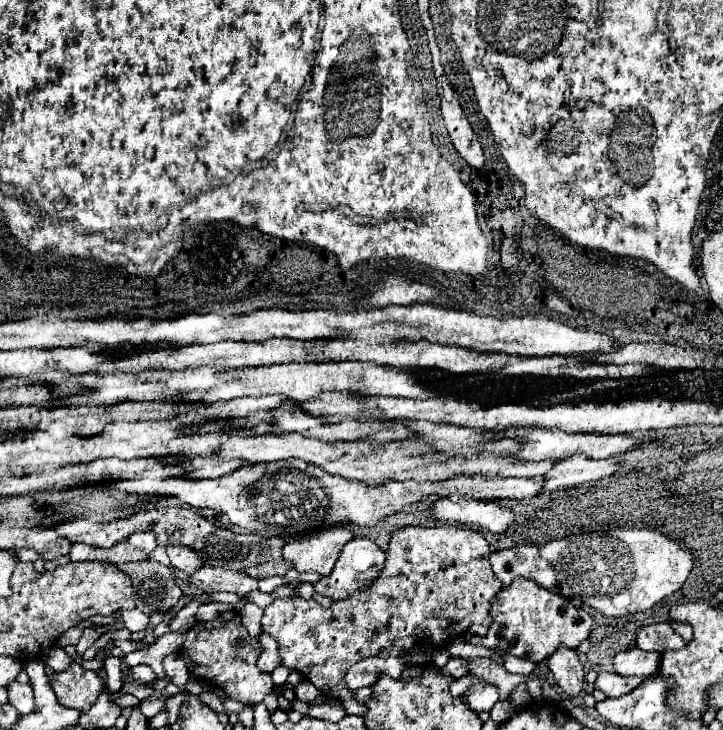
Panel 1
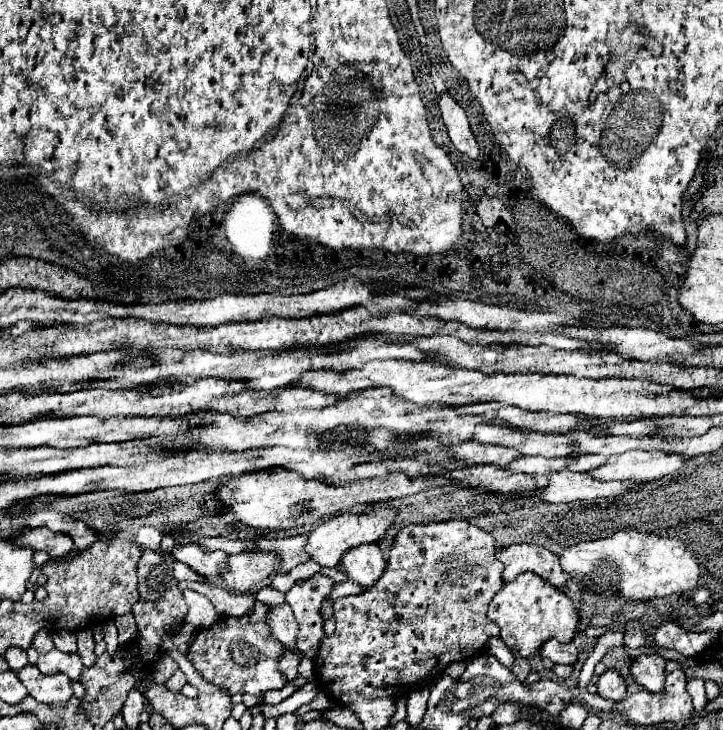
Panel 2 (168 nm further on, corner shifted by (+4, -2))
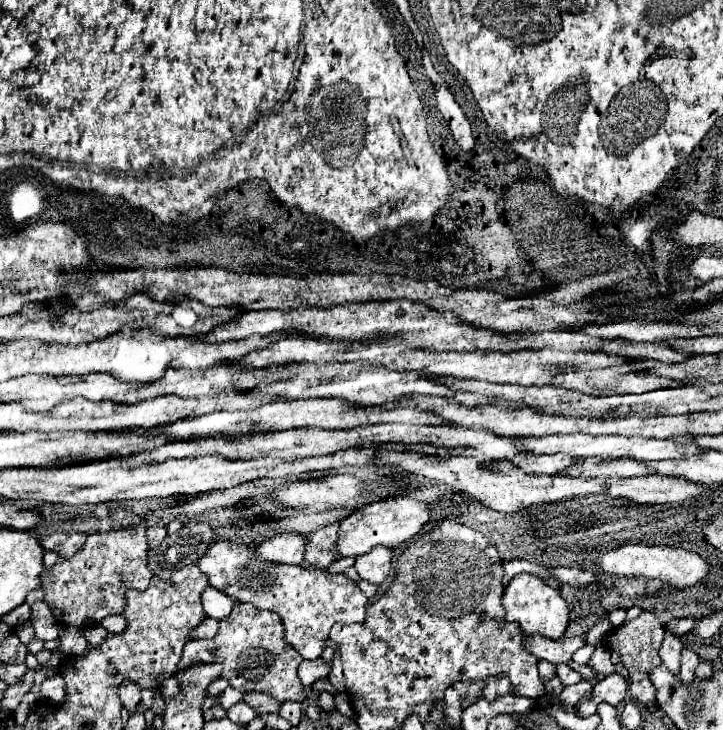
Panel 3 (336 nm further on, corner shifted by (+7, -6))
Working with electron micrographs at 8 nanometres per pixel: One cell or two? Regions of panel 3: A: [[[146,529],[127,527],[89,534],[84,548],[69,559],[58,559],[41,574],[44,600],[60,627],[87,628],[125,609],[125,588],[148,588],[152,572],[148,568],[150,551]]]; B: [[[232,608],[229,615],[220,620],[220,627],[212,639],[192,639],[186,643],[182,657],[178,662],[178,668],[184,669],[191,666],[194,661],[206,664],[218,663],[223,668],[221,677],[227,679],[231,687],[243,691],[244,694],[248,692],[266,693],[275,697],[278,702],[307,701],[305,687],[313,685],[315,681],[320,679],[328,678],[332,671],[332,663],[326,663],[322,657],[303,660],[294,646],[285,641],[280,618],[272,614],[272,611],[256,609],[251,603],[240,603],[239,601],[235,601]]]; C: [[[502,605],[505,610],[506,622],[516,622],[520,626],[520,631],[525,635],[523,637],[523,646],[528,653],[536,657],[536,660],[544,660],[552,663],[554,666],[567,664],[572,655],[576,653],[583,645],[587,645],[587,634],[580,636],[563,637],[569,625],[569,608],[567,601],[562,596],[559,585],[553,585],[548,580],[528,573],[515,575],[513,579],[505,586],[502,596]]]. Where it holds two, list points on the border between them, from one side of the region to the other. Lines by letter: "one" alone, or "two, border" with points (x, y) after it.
A: one
B: two, border (302, 659), (297, 666), (297, 674), (299, 680), (305, 686)
C: two, border (525, 636), (537, 632), (549, 638), (560, 639), (563, 637)

